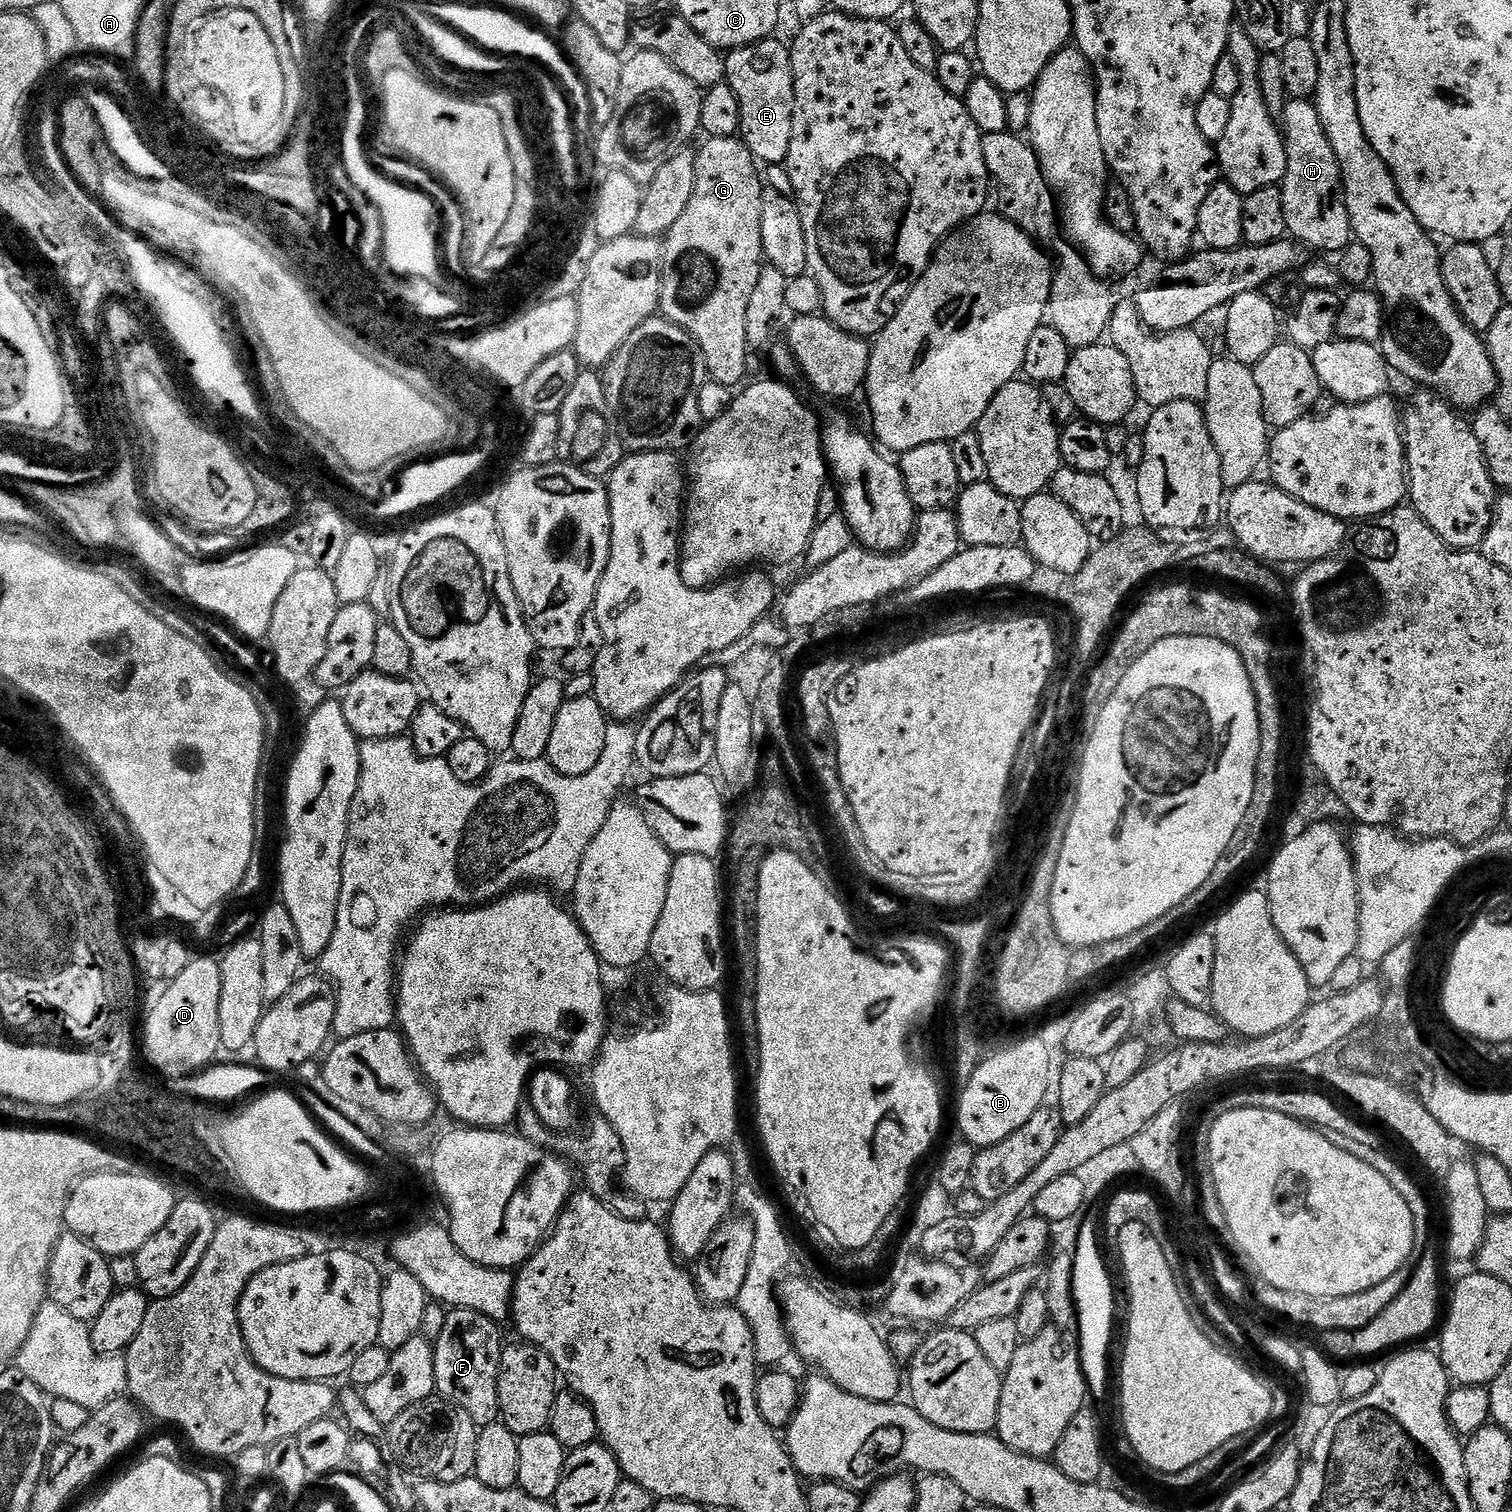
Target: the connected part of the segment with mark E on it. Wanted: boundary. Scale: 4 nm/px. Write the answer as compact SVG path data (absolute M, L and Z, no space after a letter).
M776 39L761 40L749 47L733 49L727 53L724 64L725 81L737 95L742 108L740 138L759 163L781 164L789 154L790 133L793 129L794 86L791 49Z

